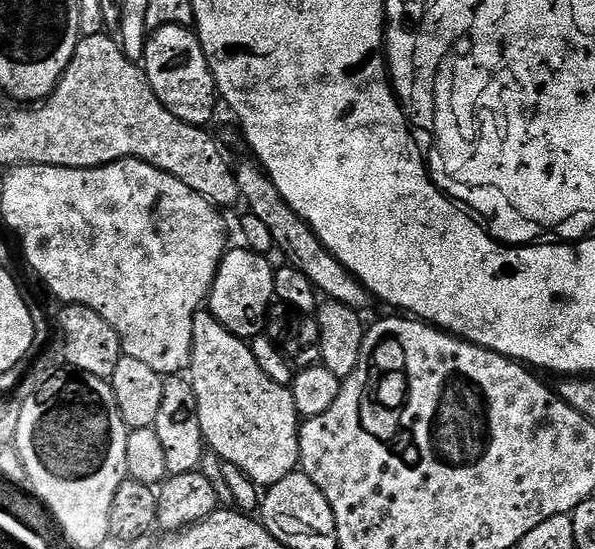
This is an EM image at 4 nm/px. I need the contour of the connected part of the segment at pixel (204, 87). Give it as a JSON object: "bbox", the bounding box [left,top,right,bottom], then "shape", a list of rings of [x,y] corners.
{"bbox":[143,26,219,127],"shape":[[[168,26],[150,33],[145,43],[143,69],[155,96],[179,120],[192,126],[208,127],[219,106],[217,82],[196,33],[187,26]]]}

